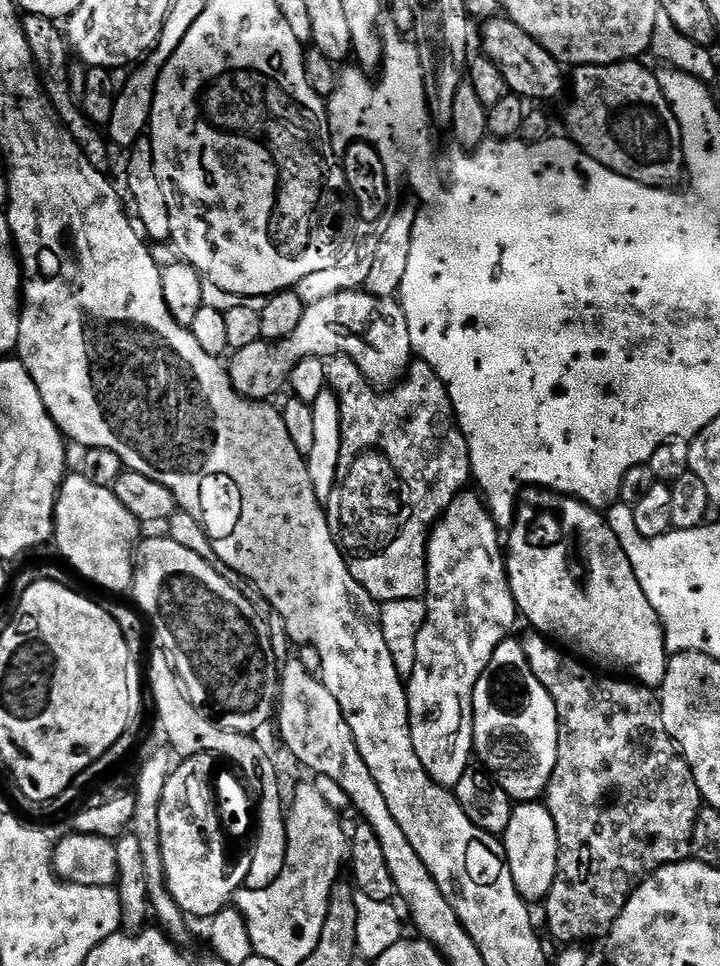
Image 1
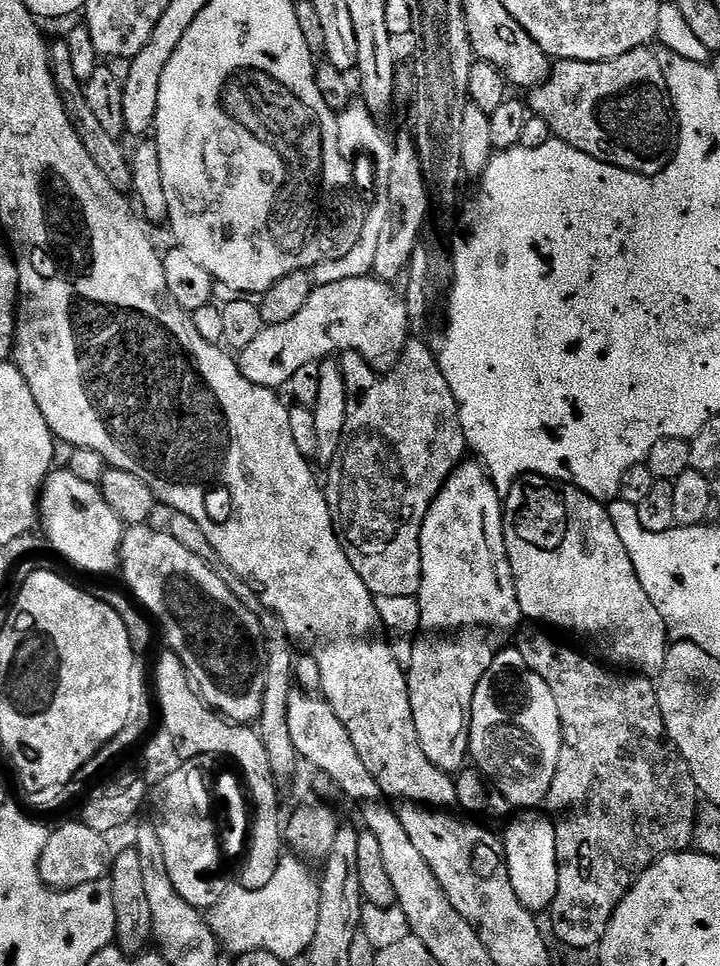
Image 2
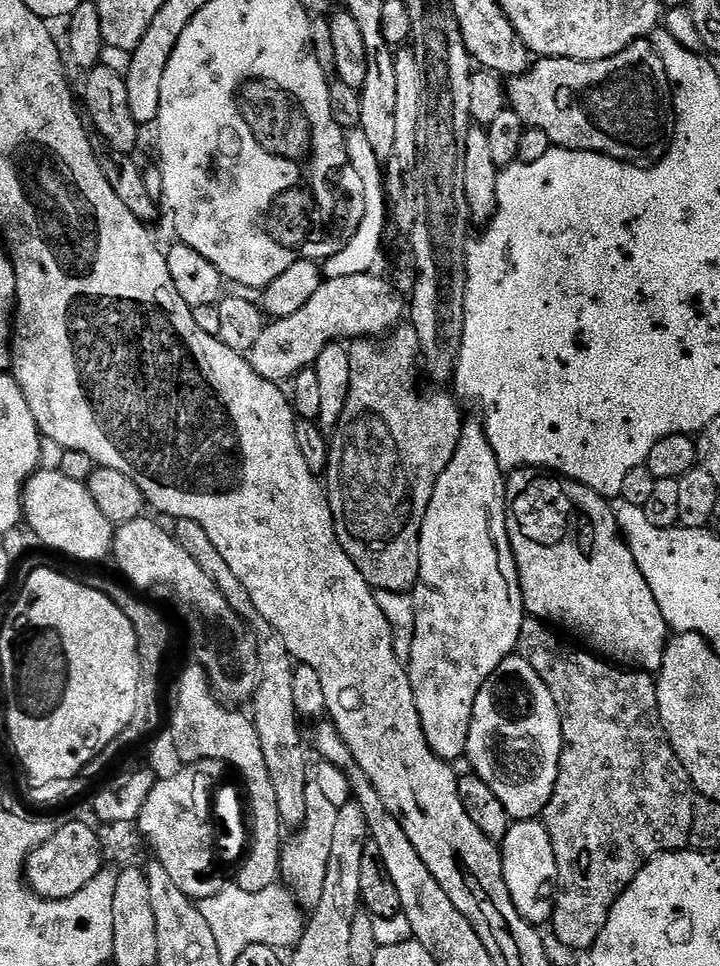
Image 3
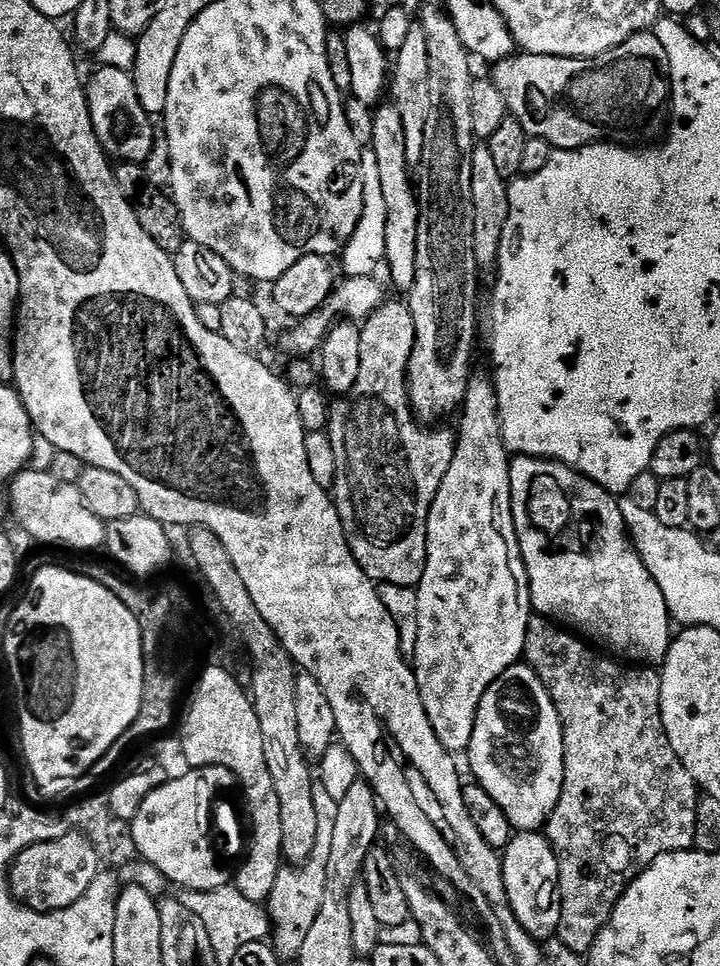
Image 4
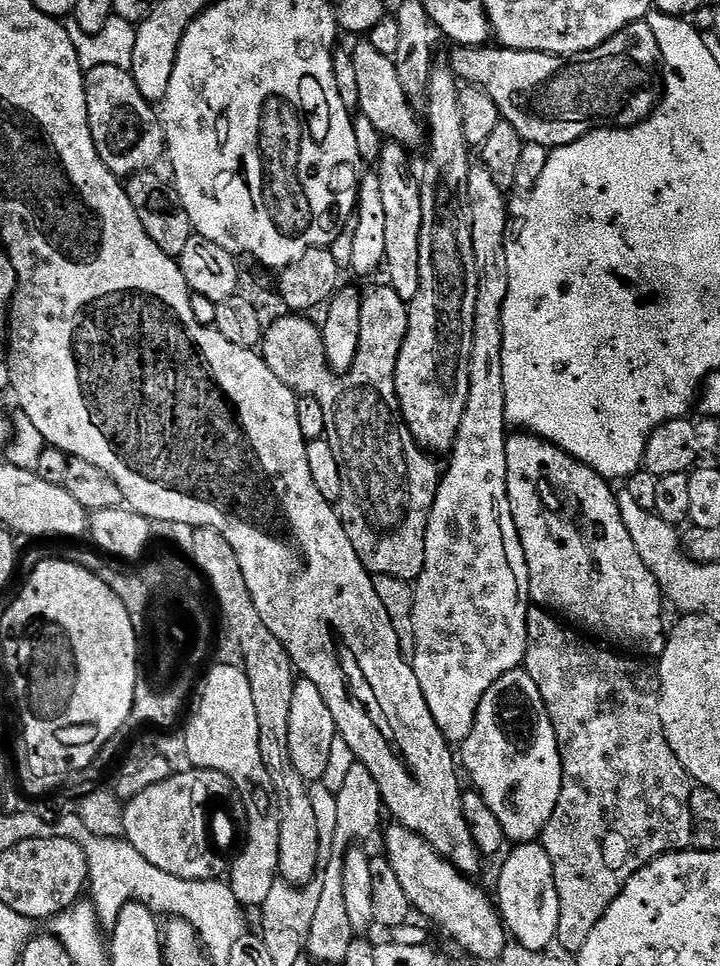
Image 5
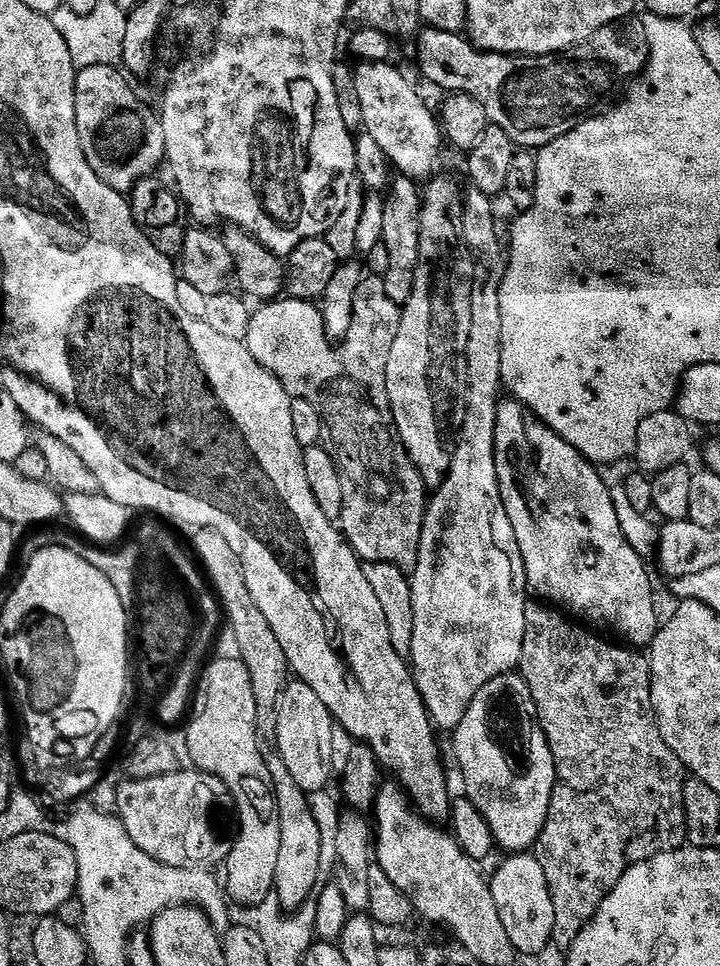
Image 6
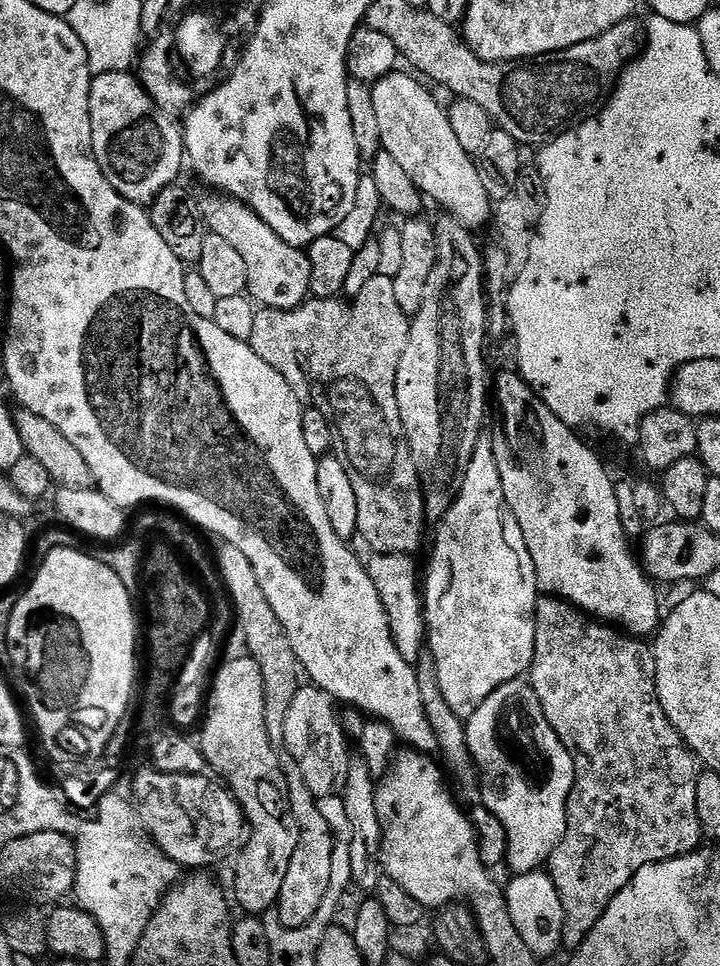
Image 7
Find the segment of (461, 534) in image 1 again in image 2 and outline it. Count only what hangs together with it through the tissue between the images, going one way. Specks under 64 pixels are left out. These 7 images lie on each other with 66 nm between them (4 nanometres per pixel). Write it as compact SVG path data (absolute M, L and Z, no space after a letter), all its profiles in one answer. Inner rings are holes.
M465 459L448 475L448 481L439 485L434 502L422 522L420 535L420 553L422 554L422 570L420 571L420 631L412 645L412 665L406 669L408 693L410 694L410 710L414 714L414 730L418 730L418 742L422 746L422 754L434 762L442 771L456 774L465 767L469 759L468 739L470 738L470 722L472 721L472 703L474 690L478 690L478 682L482 682L482 674L490 670L490 662L513 639L514 633L521 627L522 617L518 606L518 594L514 590L514 574L510 570L510 558L506 554L504 541L504 505L501 492L492 485L488 471L479 459Z

